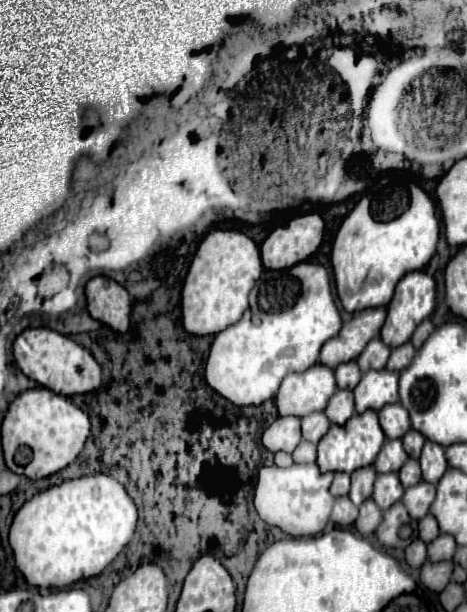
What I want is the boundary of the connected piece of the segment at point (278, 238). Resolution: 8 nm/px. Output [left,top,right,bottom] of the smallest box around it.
[261,213,325,269]

